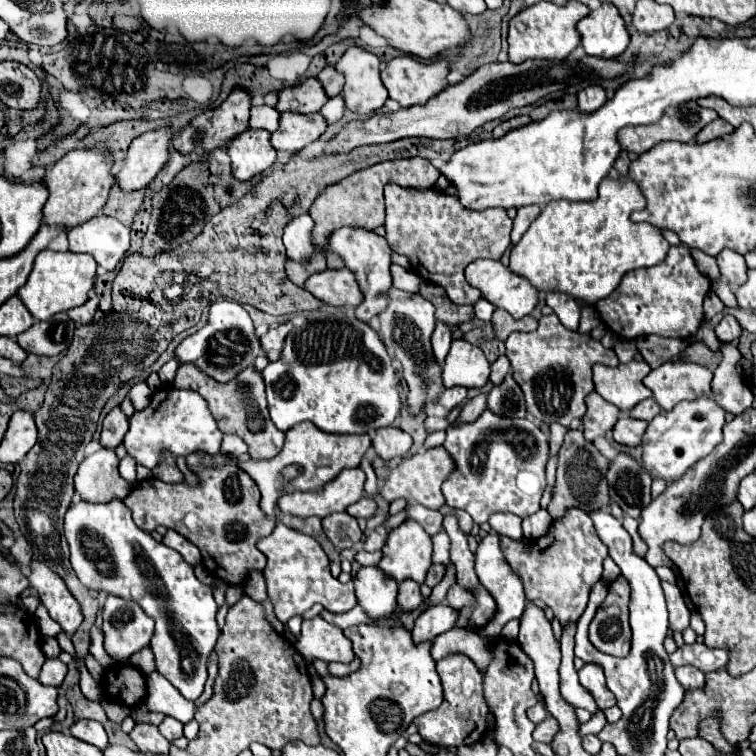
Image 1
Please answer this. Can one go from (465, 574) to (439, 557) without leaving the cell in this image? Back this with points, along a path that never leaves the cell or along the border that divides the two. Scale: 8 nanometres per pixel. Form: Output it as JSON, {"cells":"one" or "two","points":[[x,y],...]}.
{"cells":"two","points":[[443,530],[446,531],[451,541],[451,564]]}

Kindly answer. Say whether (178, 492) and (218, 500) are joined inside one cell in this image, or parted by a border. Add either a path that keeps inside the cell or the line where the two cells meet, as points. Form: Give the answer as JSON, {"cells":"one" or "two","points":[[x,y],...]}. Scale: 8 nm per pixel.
{"cells":"one","points":[[198,499]]}

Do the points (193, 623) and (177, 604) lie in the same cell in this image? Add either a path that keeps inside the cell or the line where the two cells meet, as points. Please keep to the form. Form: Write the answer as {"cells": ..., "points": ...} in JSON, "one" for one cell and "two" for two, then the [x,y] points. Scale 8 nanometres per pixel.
{"cells":"one","points":[[193,622]]}

